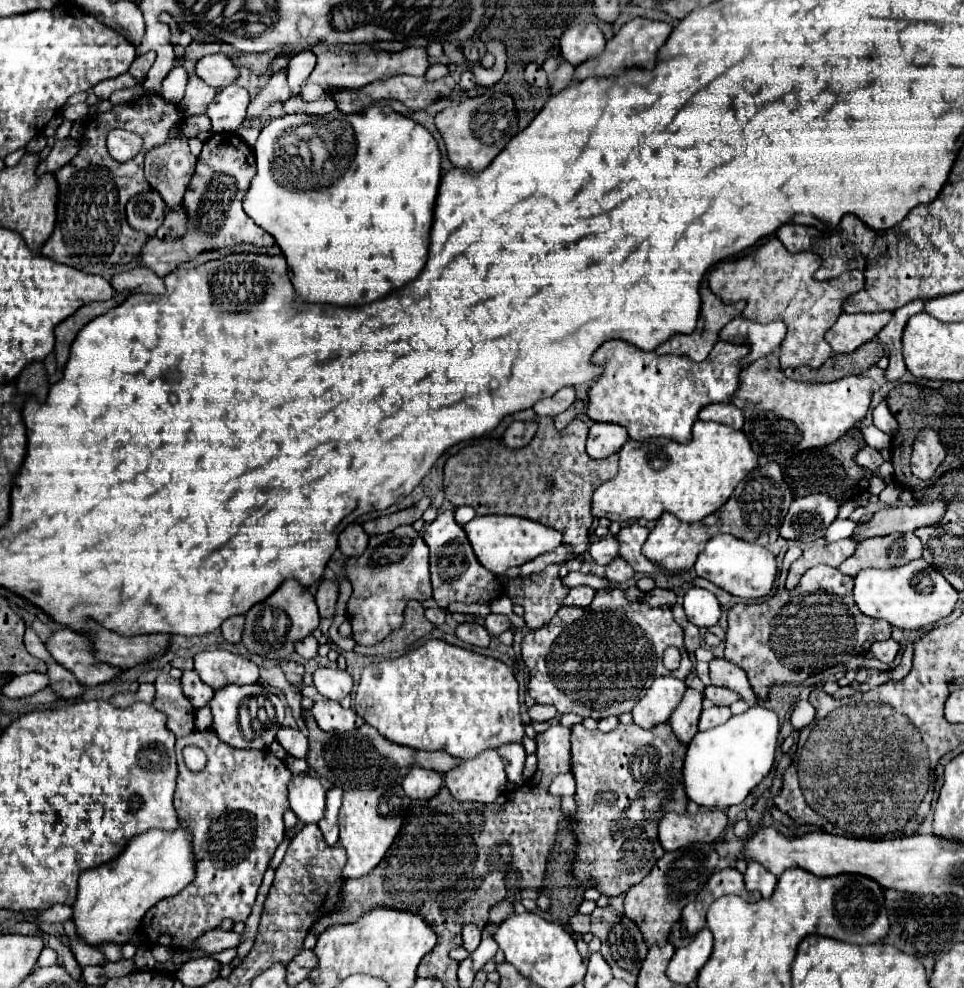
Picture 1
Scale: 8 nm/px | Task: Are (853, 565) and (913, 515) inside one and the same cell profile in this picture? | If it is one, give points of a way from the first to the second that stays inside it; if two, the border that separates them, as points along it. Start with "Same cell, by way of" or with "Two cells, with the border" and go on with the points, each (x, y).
Two cells, with the border (857, 543), (866, 541), (870, 538), (889, 536), (890, 534), (895, 533), (915, 532)

